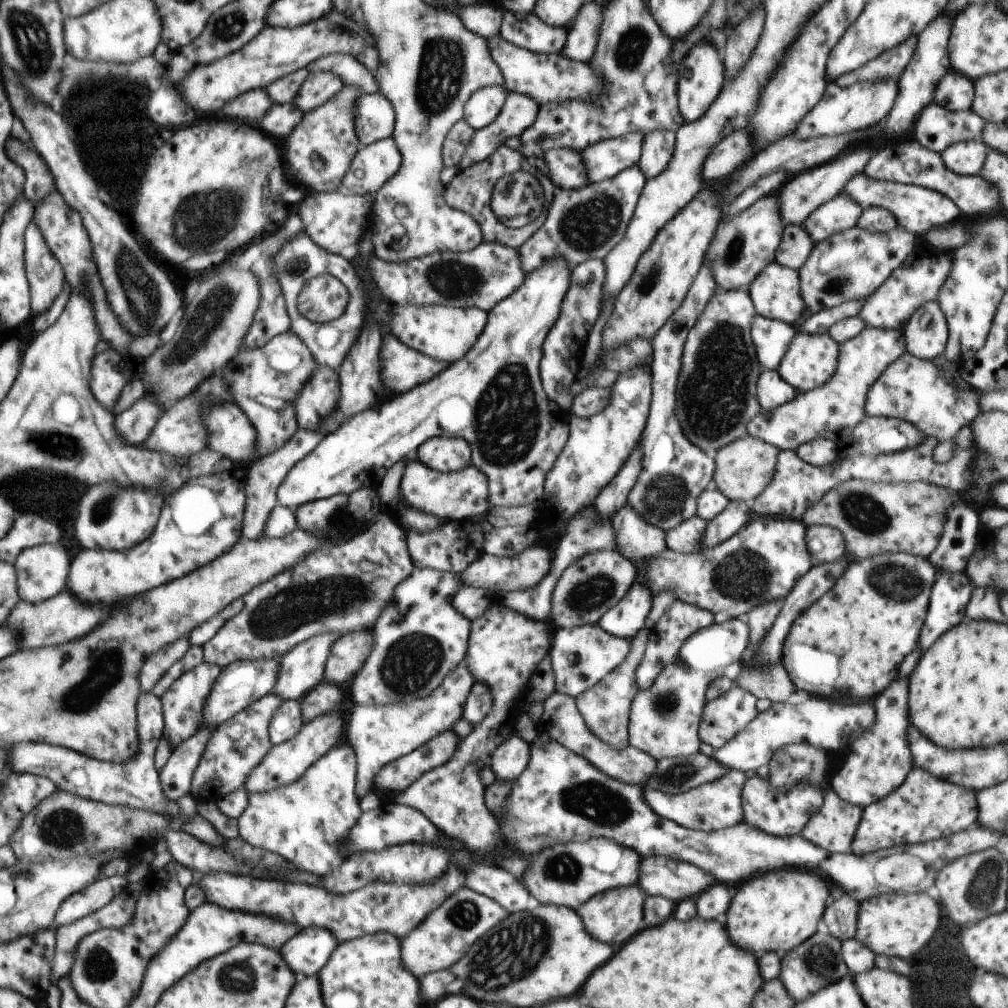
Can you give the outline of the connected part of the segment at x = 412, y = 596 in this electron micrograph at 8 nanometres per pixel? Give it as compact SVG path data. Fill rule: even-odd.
M414 567L411 576L395 589L394 599L380 614L371 632L372 649L350 686L350 702L356 702L356 705L410 703L437 690L438 686L461 665L467 656L471 622L456 612L447 600L447 597L454 596L456 588L461 586L460 582L456 581L456 576L458 574Z

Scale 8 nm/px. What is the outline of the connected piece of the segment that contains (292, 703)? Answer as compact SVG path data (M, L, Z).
M289 699L282 702L269 723L271 744L280 745L291 740L303 726L301 702Z

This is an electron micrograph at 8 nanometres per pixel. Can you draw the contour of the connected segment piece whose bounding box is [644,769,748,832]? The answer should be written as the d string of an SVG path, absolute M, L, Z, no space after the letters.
M730 769L721 778L702 784L684 793L676 795L662 793L658 790L644 790L646 803L655 814L662 814L678 822L680 826L692 830L711 832L722 828L732 827L743 820L742 792L748 778L743 771Z

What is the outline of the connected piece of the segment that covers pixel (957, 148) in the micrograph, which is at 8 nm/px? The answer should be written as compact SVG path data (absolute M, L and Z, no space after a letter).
M971 139L952 144L941 154L944 165L958 175L979 175L989 148L981 140Z

